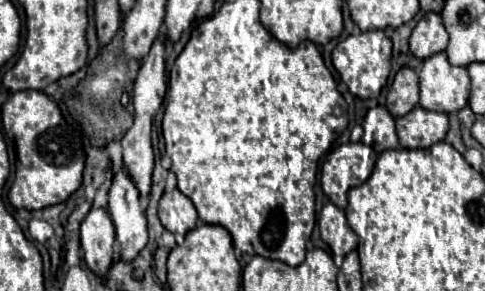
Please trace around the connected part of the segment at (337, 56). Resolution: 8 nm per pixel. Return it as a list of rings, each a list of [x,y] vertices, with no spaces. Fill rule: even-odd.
[[[383,29],[363,31],[359,35],[349,35],[347,39],[339,41],[331,55],[333,67],[341,75],[341,81],[347,83],[349,91],[361,99],[377,99],[381,89],[387,83],[391,71],[391,39],[385,35]]]

